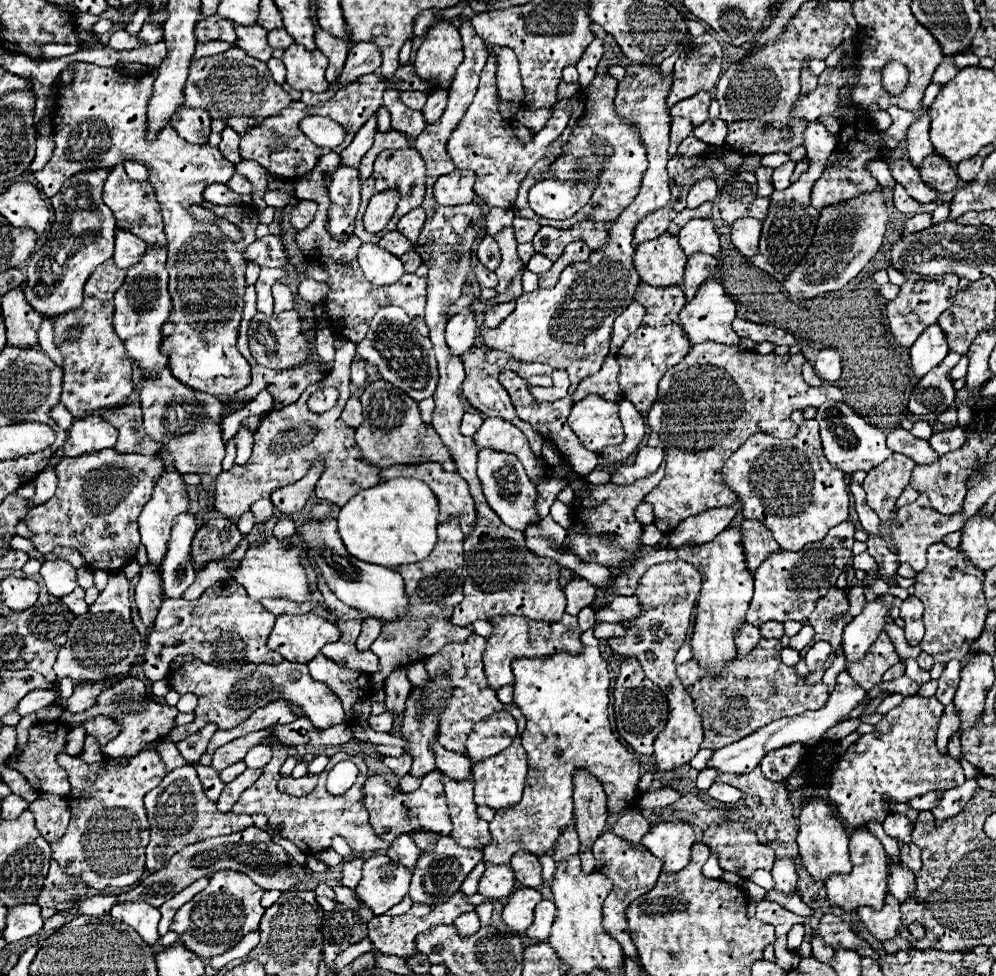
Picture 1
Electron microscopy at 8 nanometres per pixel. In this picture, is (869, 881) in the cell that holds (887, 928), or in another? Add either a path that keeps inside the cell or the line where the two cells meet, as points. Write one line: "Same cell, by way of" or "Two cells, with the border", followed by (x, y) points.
Two cells, with the border (857, 911), (857, 909), (861, 908), (862, 906), (869, 906), (874, 910), (882, 909), (886, 894), (889, 891)

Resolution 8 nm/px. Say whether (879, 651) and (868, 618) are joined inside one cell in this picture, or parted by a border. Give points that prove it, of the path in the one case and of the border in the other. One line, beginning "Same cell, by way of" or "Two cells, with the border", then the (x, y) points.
Two cells, with the border (847, 663), (862, 660), (870, 646), (878, 639), (880, 632), (883, 631)

